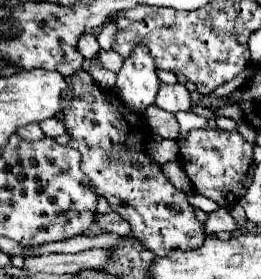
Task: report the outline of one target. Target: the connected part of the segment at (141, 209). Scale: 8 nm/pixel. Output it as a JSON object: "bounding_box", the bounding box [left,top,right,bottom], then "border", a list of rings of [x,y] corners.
{"bounding_box":[62,70,204,256],"border":[[[78,70],[72,76],[66,78],[66,82],[72,86],[74,96],[70,102],[62,104],[62,114],[64,114],[64,128],[66,134],[70,134],[70,146],[76,148],[82,158],[82,170],[90,178],[90,188],[108,200],[114,212],[118,212],[132,228],[132,236],[150,252],[156,256],[166,256],[172,248],[198,248],[204,242],[204,224],[196,220],[194,208],[188,204],[186,194],[176,190],[172,182],[164,176],[162,168],[158,162],[152,160],[152,156],[146,152],[146,122],[142,114],[130,112],[122,100],[114,92],[100,90],[100,86],[92,80],[92,76],[86,70]]]}

